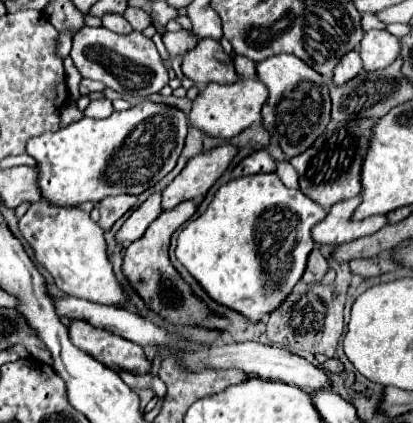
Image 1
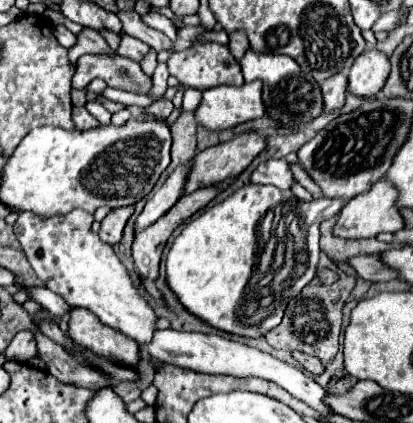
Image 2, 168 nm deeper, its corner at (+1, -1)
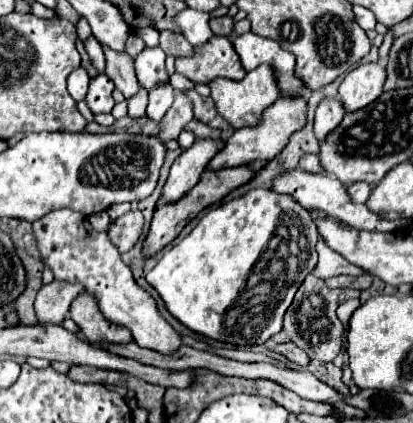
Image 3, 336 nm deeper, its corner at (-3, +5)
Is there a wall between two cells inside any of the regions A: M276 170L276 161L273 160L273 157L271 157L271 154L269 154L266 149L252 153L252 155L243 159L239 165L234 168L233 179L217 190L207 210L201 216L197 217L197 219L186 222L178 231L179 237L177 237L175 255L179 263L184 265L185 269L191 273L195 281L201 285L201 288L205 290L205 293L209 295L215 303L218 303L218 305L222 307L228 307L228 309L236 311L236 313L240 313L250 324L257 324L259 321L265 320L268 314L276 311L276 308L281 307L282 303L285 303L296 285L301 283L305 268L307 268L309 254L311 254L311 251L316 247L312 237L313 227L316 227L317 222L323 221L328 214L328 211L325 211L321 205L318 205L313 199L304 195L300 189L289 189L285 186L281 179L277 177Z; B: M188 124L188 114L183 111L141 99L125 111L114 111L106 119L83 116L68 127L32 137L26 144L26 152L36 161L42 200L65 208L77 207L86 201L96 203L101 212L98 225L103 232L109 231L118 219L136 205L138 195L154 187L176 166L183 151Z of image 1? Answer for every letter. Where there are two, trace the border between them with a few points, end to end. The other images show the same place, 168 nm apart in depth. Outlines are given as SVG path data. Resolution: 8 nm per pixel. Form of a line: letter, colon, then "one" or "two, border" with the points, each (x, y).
A: two, border (275, 173), (262, 172), (233, 177)
B: two, border (136, 196), (121, 193), (114, 196), (106, 196), (97, 203)

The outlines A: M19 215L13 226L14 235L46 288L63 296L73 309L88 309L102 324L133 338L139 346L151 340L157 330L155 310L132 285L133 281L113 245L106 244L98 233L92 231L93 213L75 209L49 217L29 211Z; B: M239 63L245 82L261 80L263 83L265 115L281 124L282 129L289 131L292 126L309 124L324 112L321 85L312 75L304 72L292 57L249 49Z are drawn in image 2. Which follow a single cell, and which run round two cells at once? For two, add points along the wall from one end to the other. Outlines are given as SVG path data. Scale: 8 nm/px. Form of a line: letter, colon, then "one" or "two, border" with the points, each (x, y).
A: one
B: one

